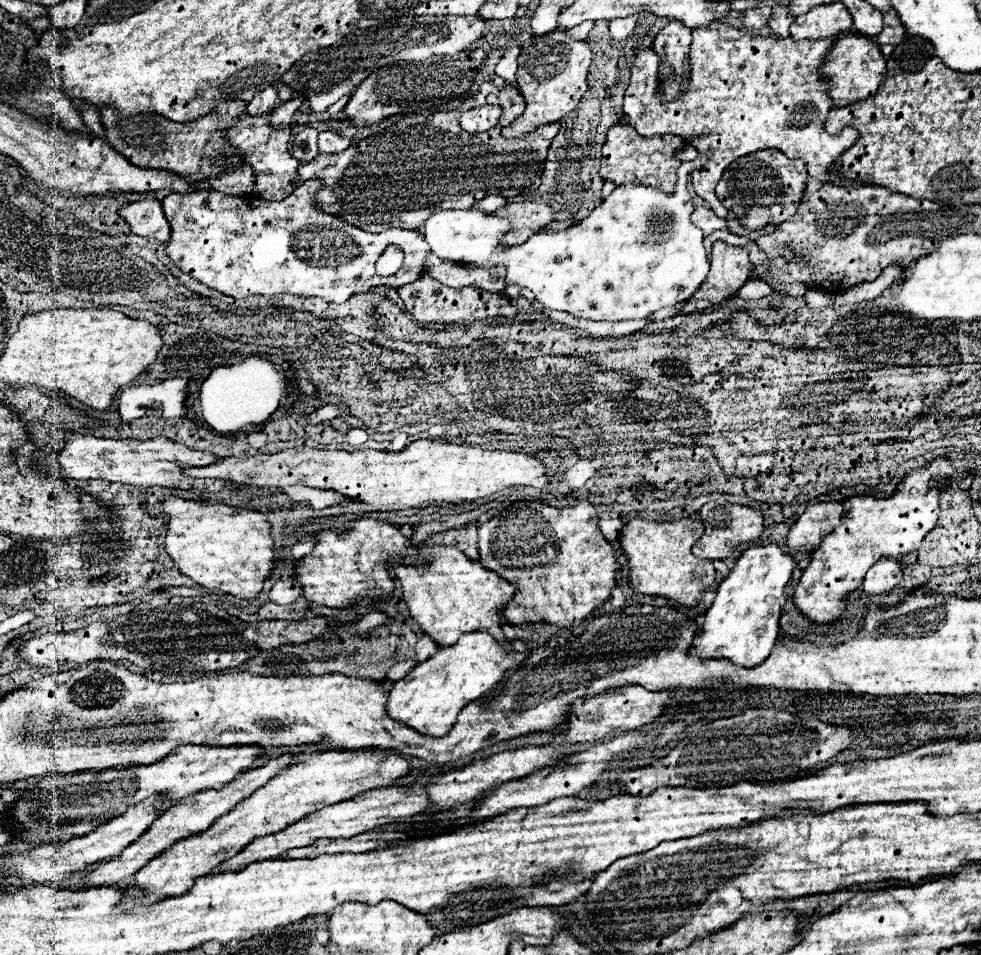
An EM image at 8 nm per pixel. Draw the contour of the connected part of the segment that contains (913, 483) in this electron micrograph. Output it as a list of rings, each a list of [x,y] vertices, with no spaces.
[[[935,458],[925,468],[907,474],[891,498],[847,498],[843,502],[845,512],[839,528],[835,528],[831,536],[825,536],[823,544],[811,554],[811,562],[795,588],[793,602],[799,612],[815,624],[833,624],[841,620],[847,598],[853,590],[861,588],[867,568],[871,568],[879,558],[901,560],[909,552],[919,550],[925,534],[937,524],[939,496],[953,474],[953,464],[947,458]]]

